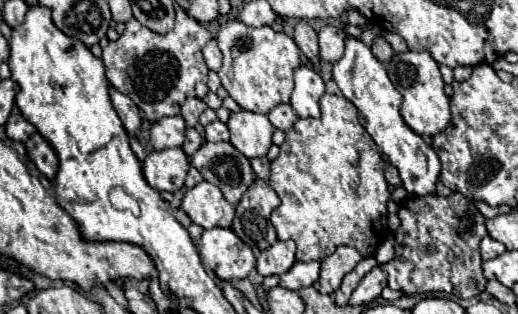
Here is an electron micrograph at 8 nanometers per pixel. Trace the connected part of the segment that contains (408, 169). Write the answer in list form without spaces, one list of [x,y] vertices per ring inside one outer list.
[[[345,36],[345,54],[333,64],[333,80],[339,86],[341,94],[357,106],[359,122],[375,140],[381,158],[397,166],[405,190],[411,196],[433,194],[435,182],[441,172],[441,162],[431,144],[415,134],[401,118],[399,106],[403,102],[403,96],[391,84],[385,66],[373,56],[371,48],[361,38]]]

